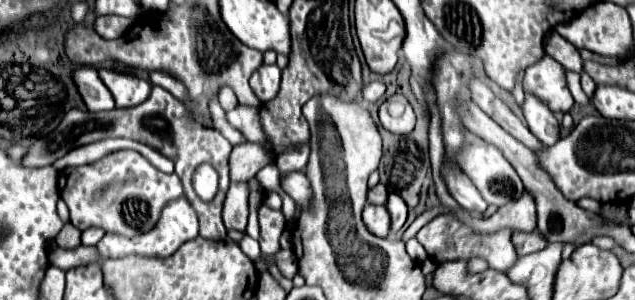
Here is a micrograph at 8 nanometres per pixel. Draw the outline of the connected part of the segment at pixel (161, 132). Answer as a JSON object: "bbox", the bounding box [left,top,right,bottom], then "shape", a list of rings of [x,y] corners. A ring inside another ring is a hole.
{"bbox":[21,86,233,240],"shape":[[[153,86],[149,98],[139,106],[113,108],[109,112],[83,112],[83,110],[73,108],[71,112],[67,112],[67,116],[61,120],[61,124],[59,124],[59,128],[55,128],[55,132],[51,132],[45,138],[39,138],[35,144],[31,144],[27,156],[21,162],[27,166],[33,166],[33,168],[49,166],[57,158],[65,156],[69,150],[83,146],[83,144],[103,140],[103,138],[131,138],[131,140],[149,144],[151,148],[159,150],[163,156],[173,160],[175,174],[183,180],[185,196],[199,216],[199,236],[211,238],[211,240],[225,238],[225,226],[223,226],[221,212],[223,212],[225,192],[229,188],[229,154],[231,154],[233,146],[219,130],[205,128],[199,122],[191,120],[191,114],[187,112],[185,104],[179,102],[171,92],[163,90],[161,86]],[[203,162],[209,162],[219,172],[219,192],[211,202],[203,202],[201,198],[195,198],[195,190],[193,190],[193,174],[195,174],[197,166],[201,166]]]}

